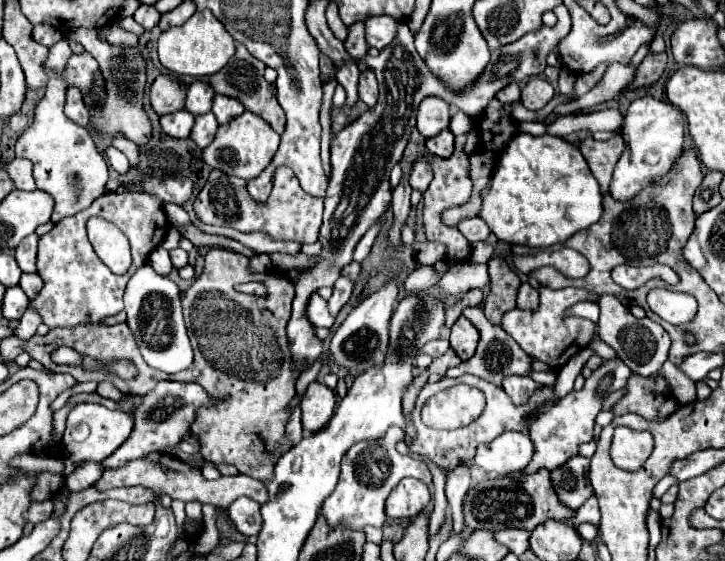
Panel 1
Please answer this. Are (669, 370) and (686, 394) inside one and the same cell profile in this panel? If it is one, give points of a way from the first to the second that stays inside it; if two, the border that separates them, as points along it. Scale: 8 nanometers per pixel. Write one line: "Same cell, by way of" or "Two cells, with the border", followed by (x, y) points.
Same cell, by way of (683, 382)

